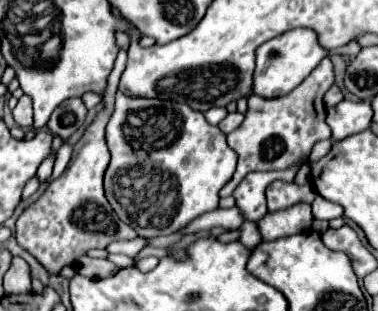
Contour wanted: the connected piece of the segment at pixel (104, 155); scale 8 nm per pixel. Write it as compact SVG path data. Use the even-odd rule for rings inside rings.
M120 51L114 63L112 73L108 75L108 85L104 91L102 111L94 117L94 121L86 127L84 135L74 143L72 159L66 167L66 171L52 181L46 191L30 203L16 221L16 241L20 247L24 247L36 261L50 273L58 275L62 267L74 265L80 257L86 255L90 249L106 249L108 243L118 239L136 239L138 235L120 221L120 217L110 207L108 199L104 197L104 173L110 163L110 151L106 145L104 129L110 121L110 115L114 111L114 97L118 89L118 79L126 65L126 53Z

